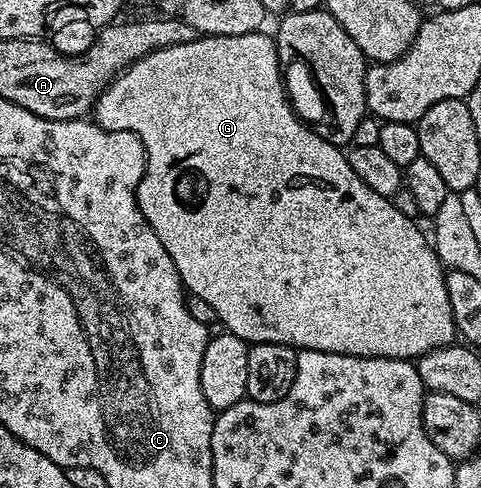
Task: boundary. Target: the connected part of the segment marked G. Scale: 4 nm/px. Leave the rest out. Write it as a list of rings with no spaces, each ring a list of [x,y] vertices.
[[[258,32],[239,36],[200,36],[193,40],[193,44],[177,44],[176,46],[166,46],[160,50],[155,50],[149,56],[132,62],[122,74],[118,74],[107,85],[107,89],[99,95],[99,99],[95,101],[93,107],[94,121],[98,122],[101,128],[106,130],[132,130],[143,142],[143,147],[147,149],[147,167],[143,169],[143,178],[139,182],[139,188],[136,190],[135,195],[139,201],[141,212],[149,224],[149,228],[153,228],[157,240],[161,240],[161,244],[165,244],[165,252],[169,252],[169,256],[179,273],[179,279],[183,281],[186,293],[188,295],[196,294],[223,321],[222,329],[226,333],[236,334],[237,337],[245,339],[248,344],[252,342],[272,342],[273,344],[293,346],[299,350],[320,350],[321,352],[333,352],[334,354],[361,356],[362,358],[405,358],[408,360],[418,360],[422,354],[428,354],[431,350],[452,345],[456,341],[457,333],[453,318],[453,308],[449,304],[449,292],[446,291],[445,267],[439,261],[439,257],[435,253],[435,247],[429,241],[428,235],[426,233],[423,235],[419,231],[419,222],[416,219],[402,215],[394,207],[392,199],[385,196],[377,196],[377,192],[373,192],[373,188],[368,188],[357,177],[357,172],[353,172],[353,168],[349,168],[349,160],[346,153],[340,147],[329,144],[329,140],[321,140],[321,136],[317,136],[317,132],[313,132],[311,127],[296,114],[287,93],[283,71],[279,64],[279,53],[275,47],[275,39],[270,33],[265,33]]]

